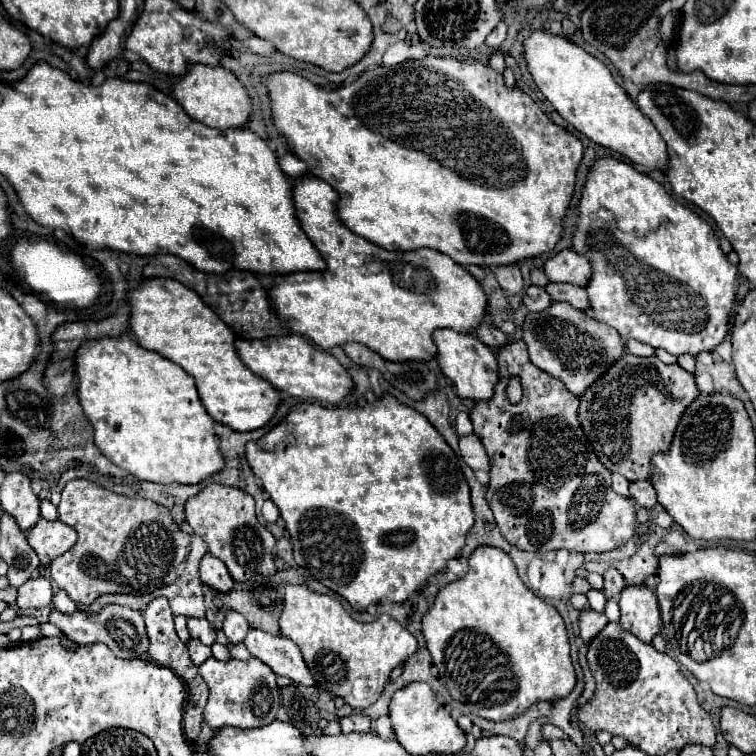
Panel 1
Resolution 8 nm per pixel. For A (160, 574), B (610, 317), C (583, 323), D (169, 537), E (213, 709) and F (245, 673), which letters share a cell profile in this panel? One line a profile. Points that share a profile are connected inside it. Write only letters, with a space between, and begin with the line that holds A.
A D
B
C
E F

